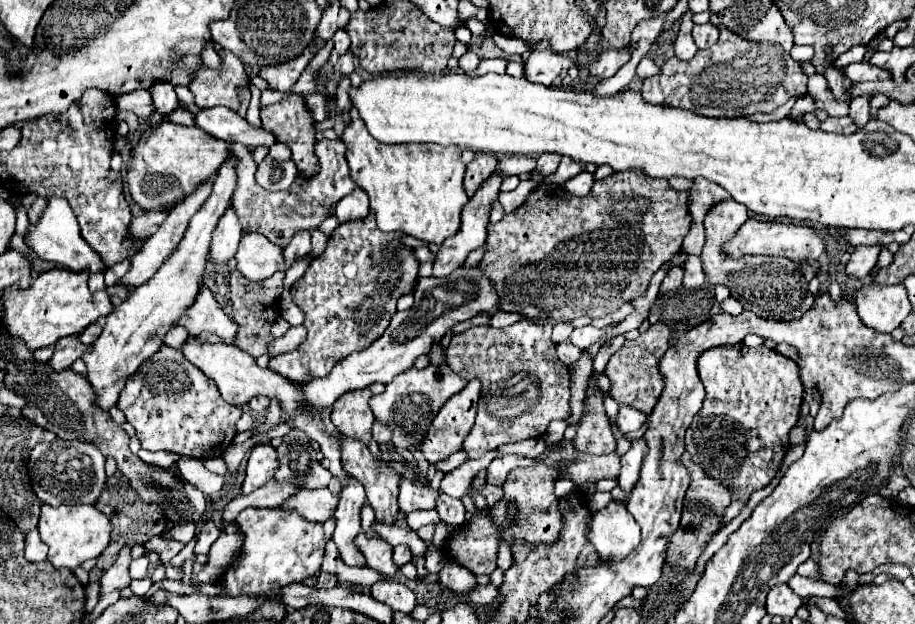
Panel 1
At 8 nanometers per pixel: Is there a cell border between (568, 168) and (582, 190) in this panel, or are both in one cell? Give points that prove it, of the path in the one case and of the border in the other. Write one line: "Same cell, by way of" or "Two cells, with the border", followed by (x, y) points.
Two cells, with the border (563, 185), (564, 182), (567, 182), (568, 180), (570, 180), (570, 178), (574, 178), (574, 176), (577, 176), (580, 172), (588, 171), (592, 173)

